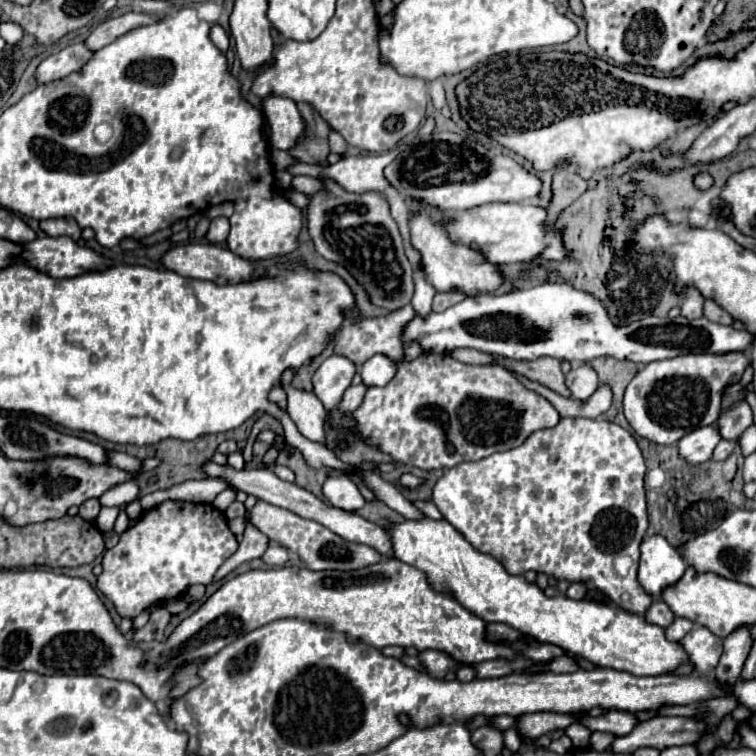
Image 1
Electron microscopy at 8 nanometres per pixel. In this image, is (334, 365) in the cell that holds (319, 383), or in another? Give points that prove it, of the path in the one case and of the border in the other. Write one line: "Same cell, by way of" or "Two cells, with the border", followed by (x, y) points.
Same cell, by way of (328, 379)

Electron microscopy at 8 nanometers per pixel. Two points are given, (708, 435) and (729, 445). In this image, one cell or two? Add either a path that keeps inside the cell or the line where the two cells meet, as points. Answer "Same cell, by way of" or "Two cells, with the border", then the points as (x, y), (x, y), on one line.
Two cells, with the border (712, 459), (713, 452), (715, 451), (717, 444), (719, 444), (719, 442), (722, 439)

